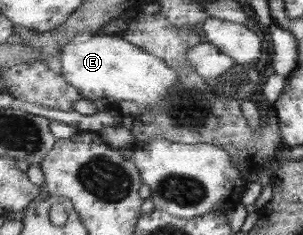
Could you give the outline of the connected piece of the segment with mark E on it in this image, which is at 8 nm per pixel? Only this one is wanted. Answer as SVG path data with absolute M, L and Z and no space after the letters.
M96 33L84 42L71 39L58 56L62 60L62 75L67 82L79 88L84 98L97 104L104 99L104 102L118 105L120 101L134 101L139 107L150 107L165 99L179 83L176 68L122 35Z

